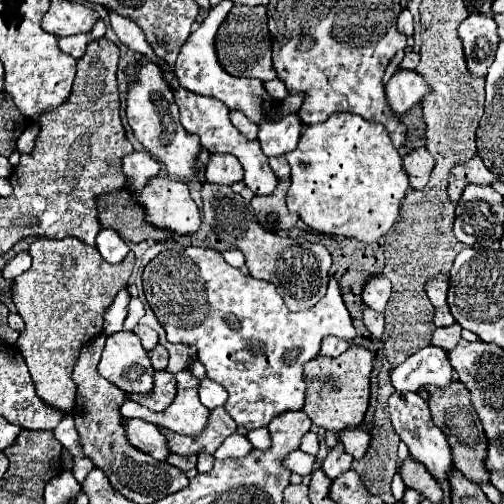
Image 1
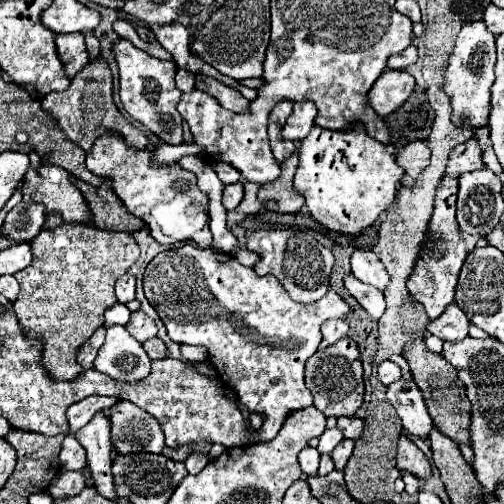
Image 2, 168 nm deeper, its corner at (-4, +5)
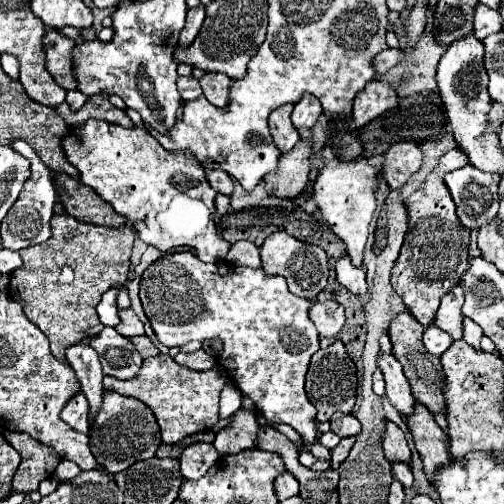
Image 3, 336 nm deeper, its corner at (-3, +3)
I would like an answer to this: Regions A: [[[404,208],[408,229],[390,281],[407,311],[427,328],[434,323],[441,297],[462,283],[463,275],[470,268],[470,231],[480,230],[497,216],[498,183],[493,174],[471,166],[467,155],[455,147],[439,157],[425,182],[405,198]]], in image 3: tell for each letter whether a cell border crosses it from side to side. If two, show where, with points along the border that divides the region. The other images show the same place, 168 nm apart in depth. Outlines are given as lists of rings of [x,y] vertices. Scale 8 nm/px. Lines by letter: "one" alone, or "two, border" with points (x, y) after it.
A: two, border (468, 164), (449, 171), (442, 178), (442, 181), (455, 206), (456, 216), (470, 230)

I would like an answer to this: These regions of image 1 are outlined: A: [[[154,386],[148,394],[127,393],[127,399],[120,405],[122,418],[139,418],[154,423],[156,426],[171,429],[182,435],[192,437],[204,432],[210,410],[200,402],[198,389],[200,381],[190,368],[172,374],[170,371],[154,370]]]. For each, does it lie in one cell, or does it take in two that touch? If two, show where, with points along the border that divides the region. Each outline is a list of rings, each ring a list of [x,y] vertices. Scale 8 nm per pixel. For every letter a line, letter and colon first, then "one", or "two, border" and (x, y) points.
A: two, border (175, 374), (176, 392), (173, 400), (163, 410), (153, 411), (134, 400), (127, 399)

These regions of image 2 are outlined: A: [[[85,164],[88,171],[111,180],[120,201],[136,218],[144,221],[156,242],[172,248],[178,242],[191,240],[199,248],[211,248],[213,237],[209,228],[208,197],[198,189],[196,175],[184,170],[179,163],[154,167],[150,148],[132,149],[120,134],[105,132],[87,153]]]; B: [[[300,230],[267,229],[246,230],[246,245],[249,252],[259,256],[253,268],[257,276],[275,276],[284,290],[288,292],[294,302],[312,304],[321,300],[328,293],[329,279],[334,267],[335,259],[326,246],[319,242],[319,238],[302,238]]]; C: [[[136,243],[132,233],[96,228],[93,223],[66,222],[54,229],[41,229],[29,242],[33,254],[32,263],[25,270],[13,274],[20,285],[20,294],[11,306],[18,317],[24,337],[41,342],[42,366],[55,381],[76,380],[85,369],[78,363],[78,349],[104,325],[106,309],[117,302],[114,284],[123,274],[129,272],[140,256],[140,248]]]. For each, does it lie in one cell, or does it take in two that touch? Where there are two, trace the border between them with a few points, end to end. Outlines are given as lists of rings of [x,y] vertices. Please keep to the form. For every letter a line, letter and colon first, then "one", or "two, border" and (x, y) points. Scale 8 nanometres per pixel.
A: one
B: one
C: one

